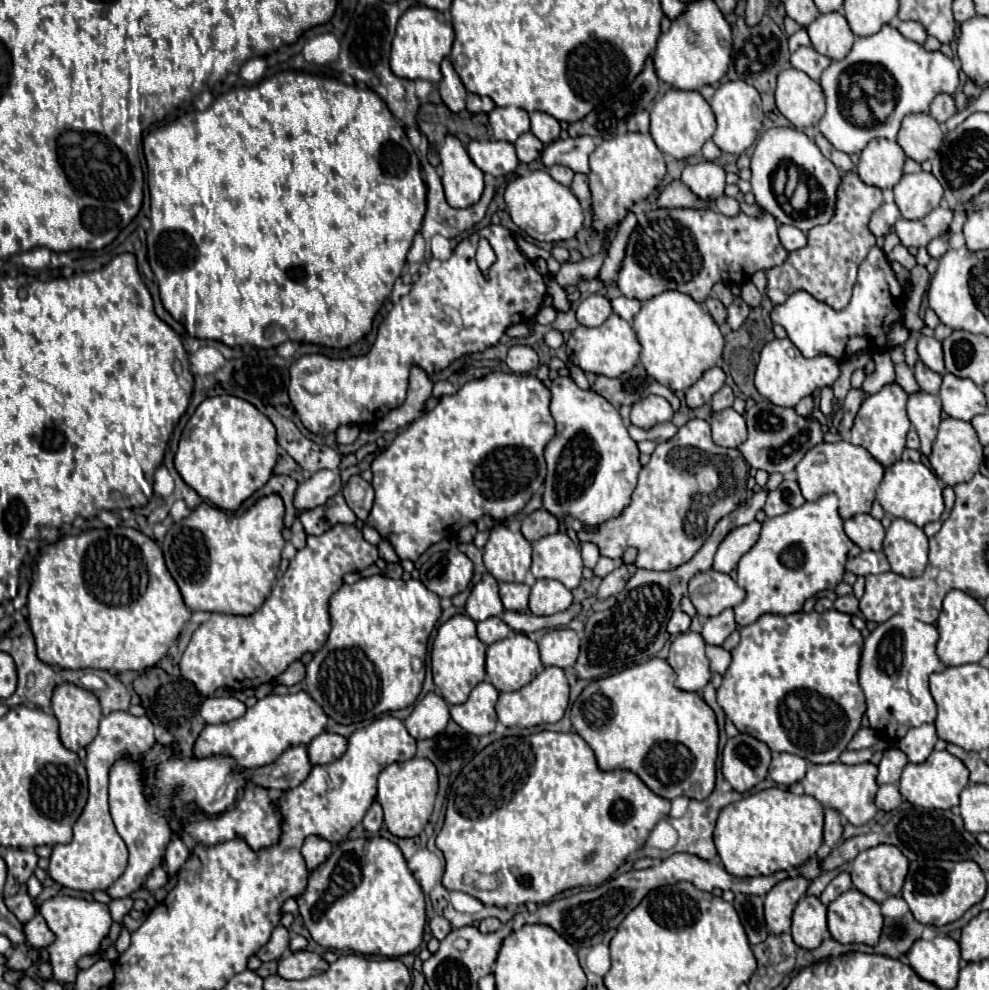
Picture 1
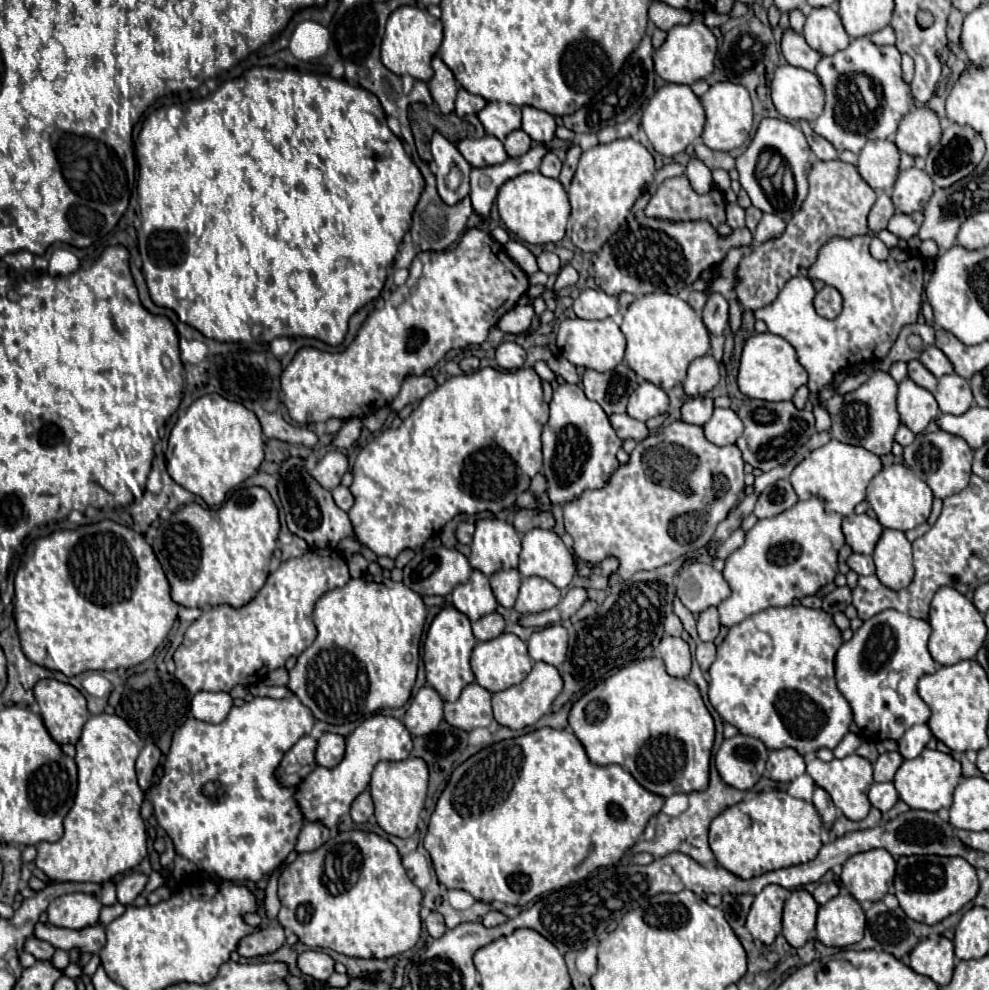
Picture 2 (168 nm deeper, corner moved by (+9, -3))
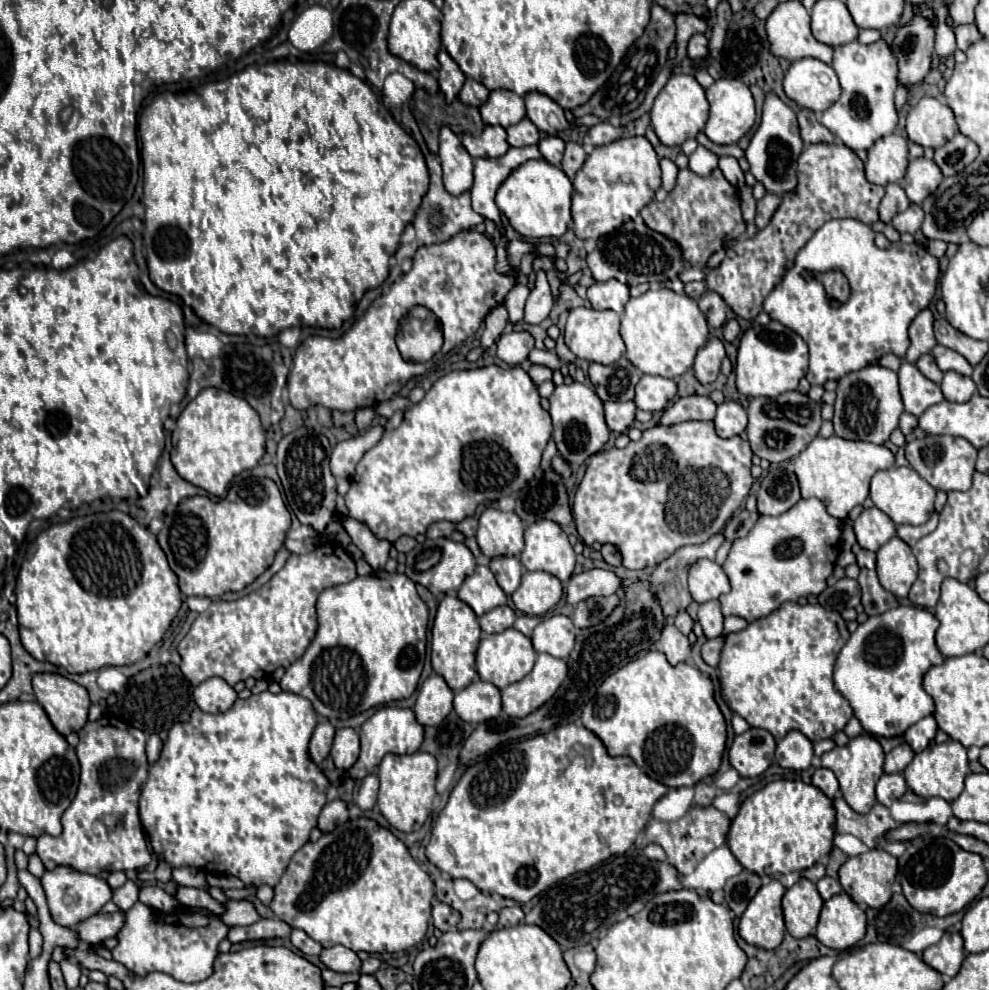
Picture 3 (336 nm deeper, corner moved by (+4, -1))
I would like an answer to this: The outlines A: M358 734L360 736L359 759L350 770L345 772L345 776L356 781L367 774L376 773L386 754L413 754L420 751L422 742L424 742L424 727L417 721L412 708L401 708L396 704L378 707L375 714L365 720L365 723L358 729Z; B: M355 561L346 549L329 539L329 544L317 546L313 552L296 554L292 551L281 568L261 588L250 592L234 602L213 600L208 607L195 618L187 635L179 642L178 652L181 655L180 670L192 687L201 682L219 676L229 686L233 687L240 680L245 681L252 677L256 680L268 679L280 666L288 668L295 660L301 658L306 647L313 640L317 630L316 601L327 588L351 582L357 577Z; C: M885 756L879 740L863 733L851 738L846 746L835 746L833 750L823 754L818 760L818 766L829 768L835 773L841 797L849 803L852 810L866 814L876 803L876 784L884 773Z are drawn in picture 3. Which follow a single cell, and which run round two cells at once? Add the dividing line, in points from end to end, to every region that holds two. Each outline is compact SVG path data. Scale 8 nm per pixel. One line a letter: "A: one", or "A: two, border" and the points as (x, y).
A: one
B: one
C: one

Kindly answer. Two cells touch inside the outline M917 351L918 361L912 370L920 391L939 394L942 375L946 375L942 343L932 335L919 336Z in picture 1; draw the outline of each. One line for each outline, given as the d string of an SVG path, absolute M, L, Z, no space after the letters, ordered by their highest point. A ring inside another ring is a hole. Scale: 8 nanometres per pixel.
M919 336L917 343L918 360L923 361L929 369L946 375L942 343L934 336Z
M921 360L916 361L914 369L912 370L914 371L915 381L917 381L920 391L939 394L942 384L942 375L940 373L929 369Z

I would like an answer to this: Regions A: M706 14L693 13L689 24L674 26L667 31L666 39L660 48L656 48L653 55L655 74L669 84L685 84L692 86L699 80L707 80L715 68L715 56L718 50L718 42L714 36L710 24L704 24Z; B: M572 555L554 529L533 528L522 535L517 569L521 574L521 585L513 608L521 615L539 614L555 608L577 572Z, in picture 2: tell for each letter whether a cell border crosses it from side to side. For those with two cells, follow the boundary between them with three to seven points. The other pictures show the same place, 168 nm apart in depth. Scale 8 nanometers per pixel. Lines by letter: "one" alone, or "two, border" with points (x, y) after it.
A: one
B: two, border (521, 577), (537, 575), (553, 583), (562, 592)

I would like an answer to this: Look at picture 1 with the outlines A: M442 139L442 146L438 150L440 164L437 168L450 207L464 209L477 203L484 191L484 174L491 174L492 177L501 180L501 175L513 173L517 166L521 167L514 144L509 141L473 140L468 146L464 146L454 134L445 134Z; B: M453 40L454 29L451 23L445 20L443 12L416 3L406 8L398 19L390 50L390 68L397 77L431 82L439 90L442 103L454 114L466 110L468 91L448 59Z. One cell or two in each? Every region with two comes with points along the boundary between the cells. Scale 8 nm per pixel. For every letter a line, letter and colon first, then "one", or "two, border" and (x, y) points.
A: two, border (466, 146), (469, 159), (483, 174)
B: two, border (447, 57), (445, 56), (439, 63), (441, 77), (435, 85)

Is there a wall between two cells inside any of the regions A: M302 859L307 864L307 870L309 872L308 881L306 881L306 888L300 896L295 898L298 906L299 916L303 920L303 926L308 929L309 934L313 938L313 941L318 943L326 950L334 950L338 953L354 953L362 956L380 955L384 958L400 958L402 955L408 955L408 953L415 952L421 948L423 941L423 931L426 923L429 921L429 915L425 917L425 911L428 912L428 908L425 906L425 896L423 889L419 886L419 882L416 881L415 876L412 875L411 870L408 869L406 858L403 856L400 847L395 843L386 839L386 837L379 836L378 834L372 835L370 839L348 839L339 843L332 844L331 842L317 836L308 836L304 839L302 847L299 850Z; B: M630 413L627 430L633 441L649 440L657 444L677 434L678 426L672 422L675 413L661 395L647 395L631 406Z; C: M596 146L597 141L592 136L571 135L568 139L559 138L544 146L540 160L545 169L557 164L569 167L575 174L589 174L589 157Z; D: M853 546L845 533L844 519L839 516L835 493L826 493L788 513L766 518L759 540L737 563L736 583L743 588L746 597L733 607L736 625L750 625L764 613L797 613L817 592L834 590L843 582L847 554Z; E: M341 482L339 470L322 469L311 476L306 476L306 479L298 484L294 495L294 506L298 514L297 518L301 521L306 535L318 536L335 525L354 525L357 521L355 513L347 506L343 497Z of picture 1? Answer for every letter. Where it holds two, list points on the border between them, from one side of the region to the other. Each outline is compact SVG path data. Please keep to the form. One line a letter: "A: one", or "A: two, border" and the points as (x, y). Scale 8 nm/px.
A: two, border (334, 844), (331, 852), (324, 860), (310, 871)
B: two, border (671, 422), (657, 422), (647, 428), (630, 423)
C: one
D: one
E: two, border (341, 492), (339, 491), (334, 494), (322, 504), (305, 508), (297, 513)

